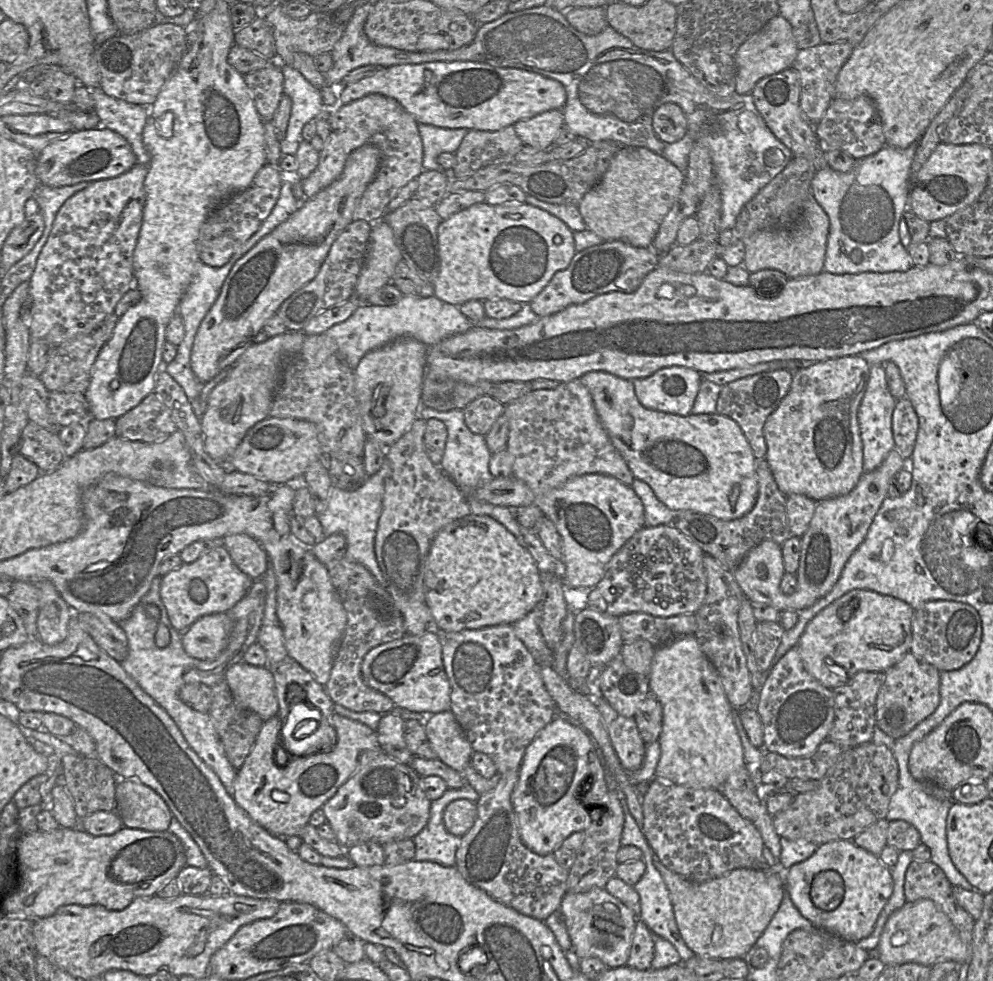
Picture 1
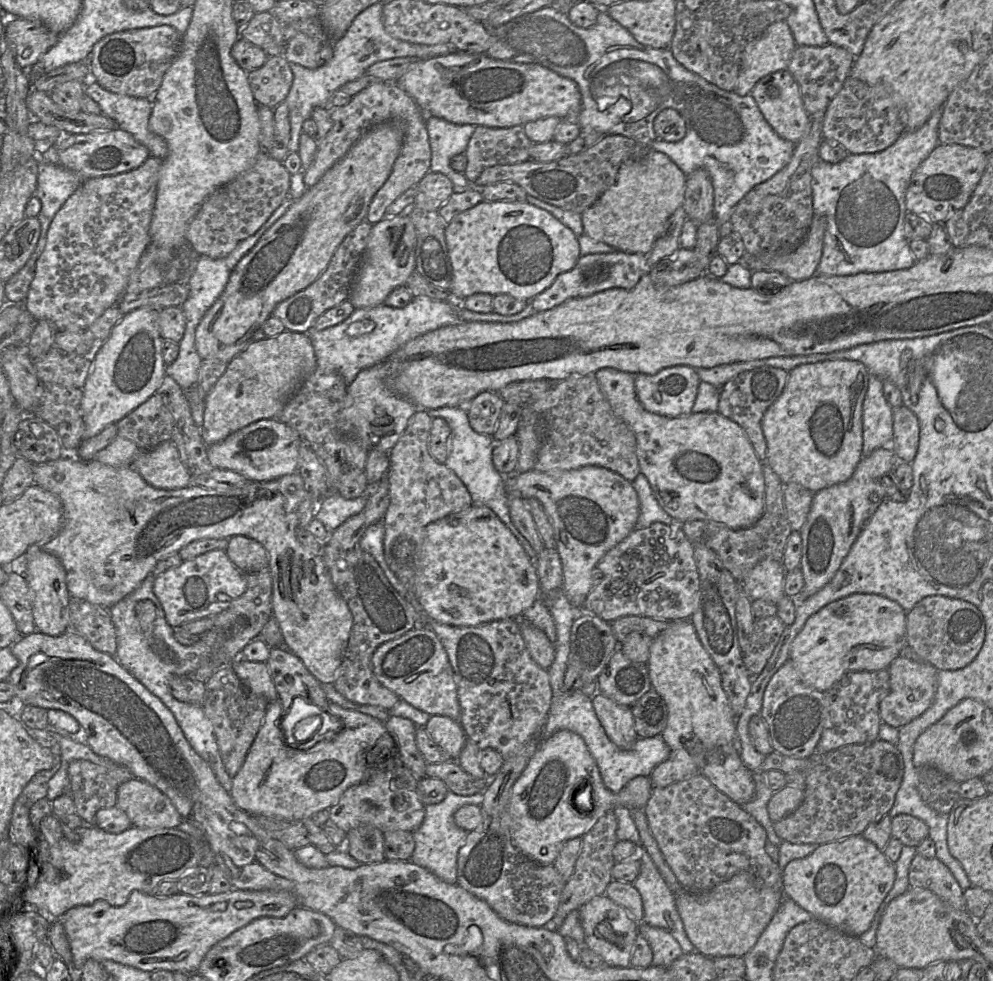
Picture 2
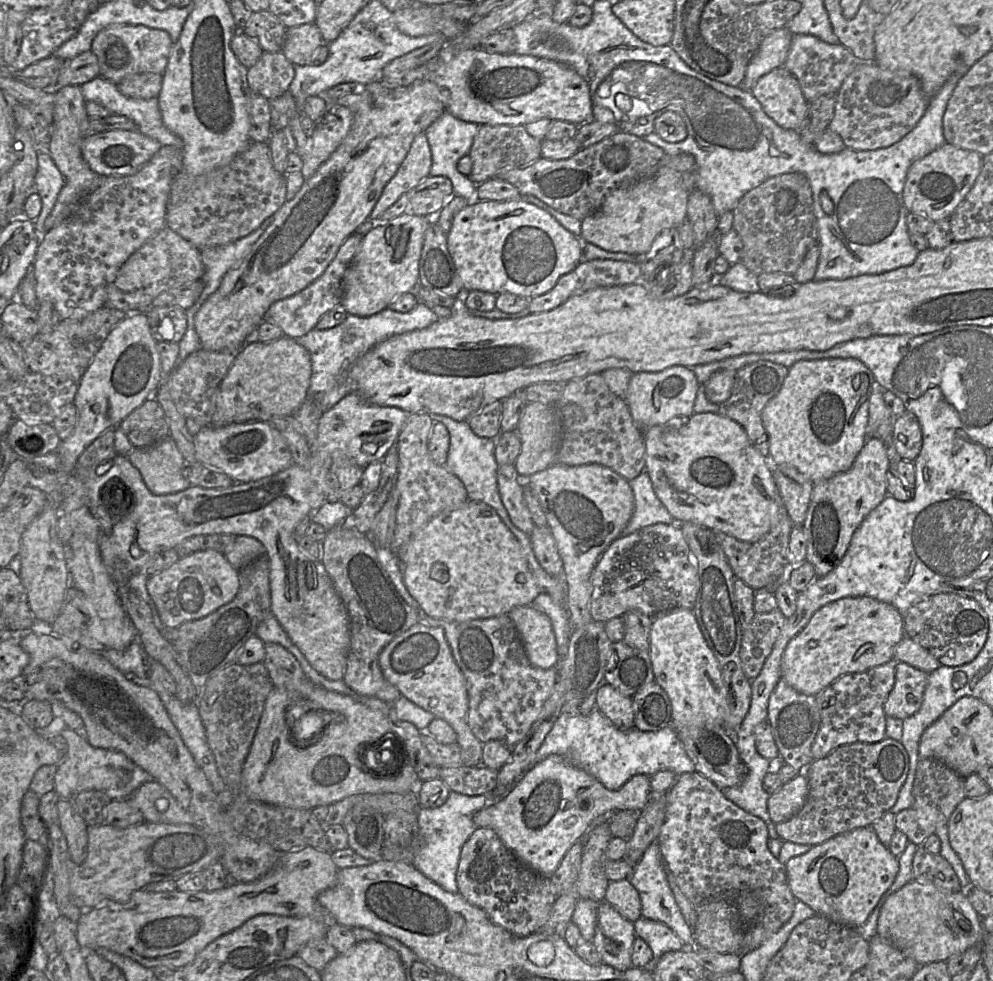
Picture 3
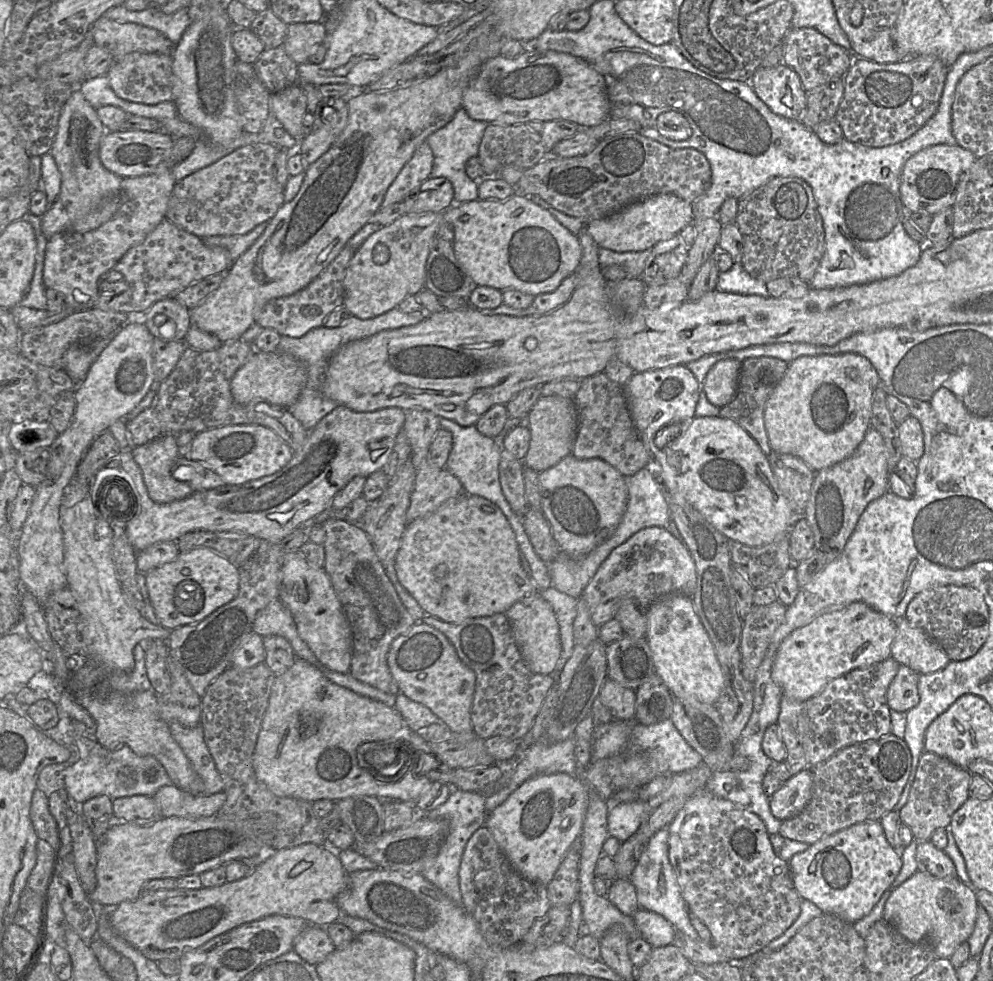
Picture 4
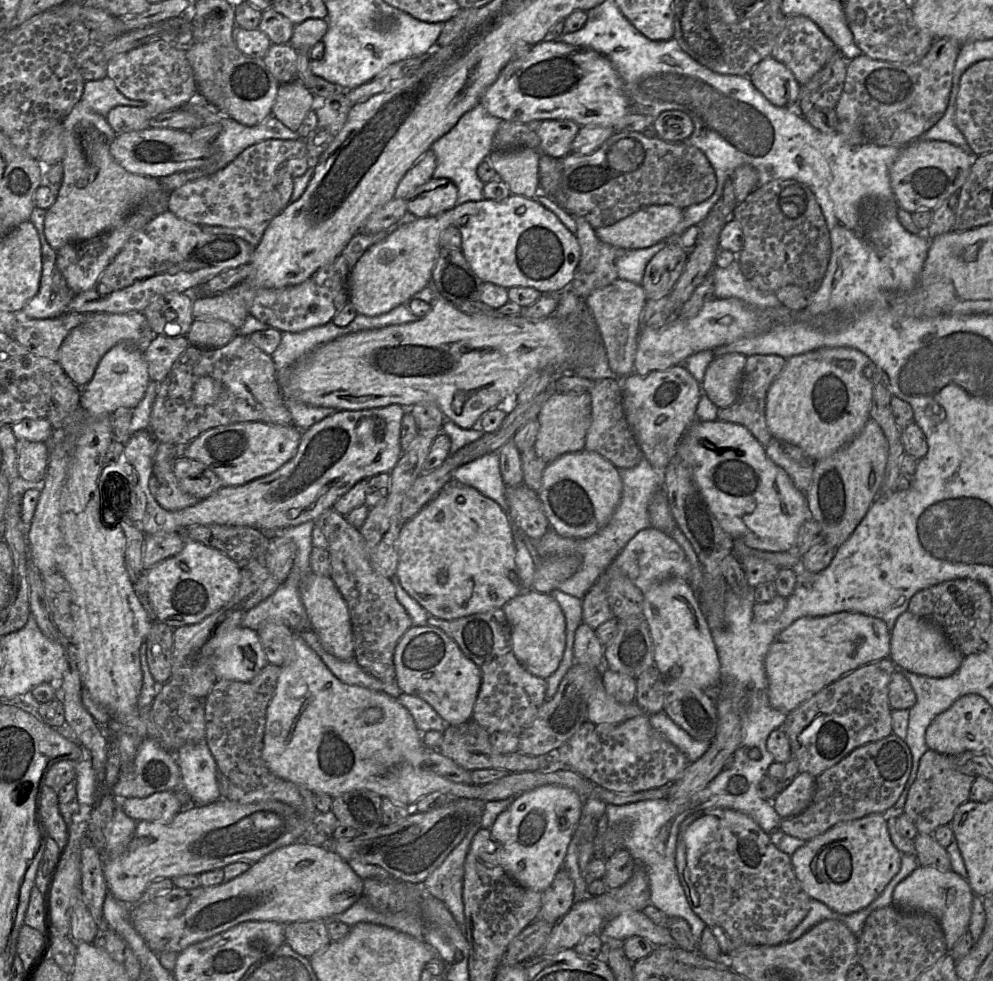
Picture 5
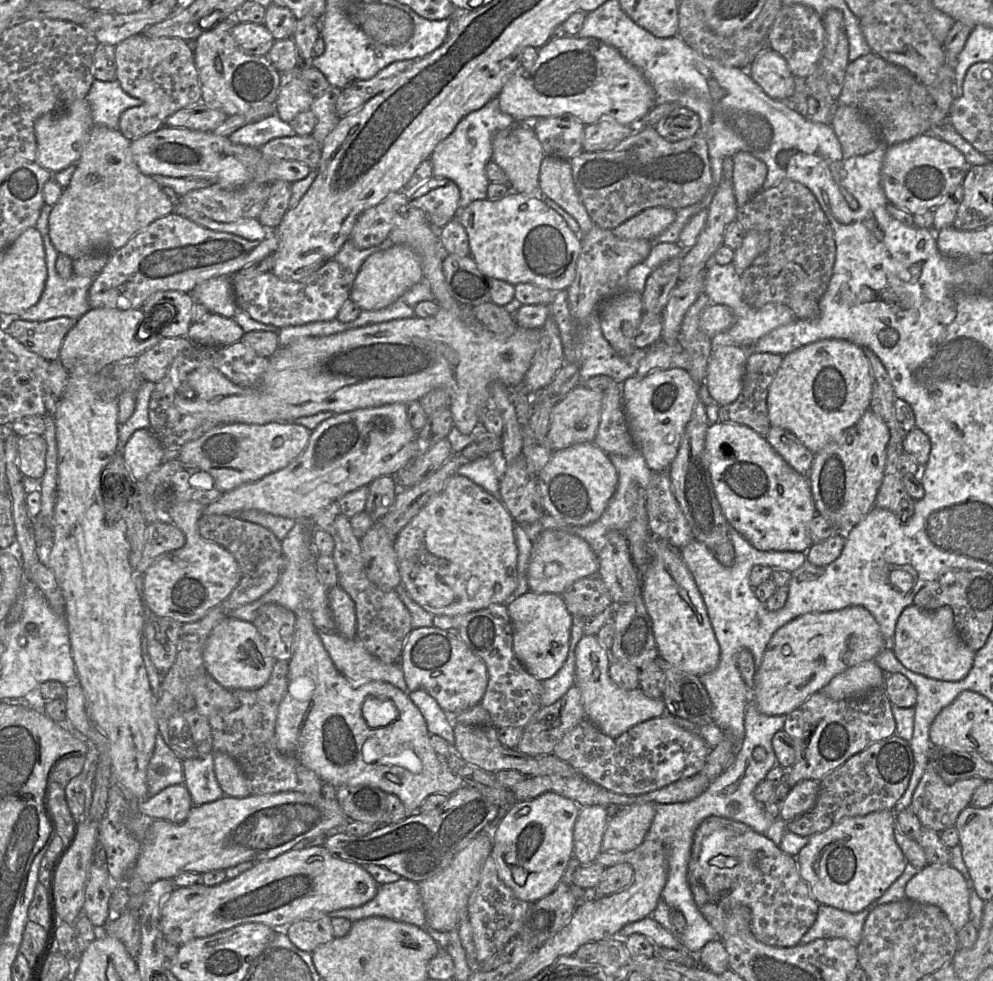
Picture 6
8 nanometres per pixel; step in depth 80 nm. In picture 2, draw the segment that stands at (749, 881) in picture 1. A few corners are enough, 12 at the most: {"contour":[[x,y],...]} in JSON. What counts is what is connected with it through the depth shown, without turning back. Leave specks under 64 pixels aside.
{"contour":[[745,871],[675,893],[695,951],[743,957],[784,899]]}

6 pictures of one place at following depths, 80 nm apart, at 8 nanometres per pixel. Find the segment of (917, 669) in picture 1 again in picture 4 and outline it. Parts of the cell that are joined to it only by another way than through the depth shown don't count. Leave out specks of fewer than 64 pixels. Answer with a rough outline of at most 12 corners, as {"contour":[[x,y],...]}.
{"contour":[[900,665],[887,690],[893,711],[919,703],[919,675]]}

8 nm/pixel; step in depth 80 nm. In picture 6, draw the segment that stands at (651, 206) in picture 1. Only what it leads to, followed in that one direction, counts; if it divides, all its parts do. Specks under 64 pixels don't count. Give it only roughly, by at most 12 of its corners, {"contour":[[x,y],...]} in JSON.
{"contour":[[648,208],[612,229],[625,240],[655,241],[676,210]]}

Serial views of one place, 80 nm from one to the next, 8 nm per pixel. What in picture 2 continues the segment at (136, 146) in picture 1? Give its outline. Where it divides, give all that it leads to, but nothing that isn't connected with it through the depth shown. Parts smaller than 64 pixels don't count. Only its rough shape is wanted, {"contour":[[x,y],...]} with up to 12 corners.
{"contour":[[95,80],[84,93],[117,127],[165,159],[166,141],[148,128],[154,99],[116,94]]}

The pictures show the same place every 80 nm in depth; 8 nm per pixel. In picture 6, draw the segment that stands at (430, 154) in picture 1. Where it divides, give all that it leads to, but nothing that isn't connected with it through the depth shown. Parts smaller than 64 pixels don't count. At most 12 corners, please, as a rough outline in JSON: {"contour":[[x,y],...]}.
{"contour":[[497,97],[466,115],[431,154],[459,208],[487,198],[492,137],[516,121]]}

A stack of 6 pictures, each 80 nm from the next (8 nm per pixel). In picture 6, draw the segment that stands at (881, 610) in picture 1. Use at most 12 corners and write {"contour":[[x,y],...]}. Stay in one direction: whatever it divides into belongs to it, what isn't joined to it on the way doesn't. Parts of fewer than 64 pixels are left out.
{"contour":[[862,606],[780,627],[752,700],[787,715],[887,643]]}

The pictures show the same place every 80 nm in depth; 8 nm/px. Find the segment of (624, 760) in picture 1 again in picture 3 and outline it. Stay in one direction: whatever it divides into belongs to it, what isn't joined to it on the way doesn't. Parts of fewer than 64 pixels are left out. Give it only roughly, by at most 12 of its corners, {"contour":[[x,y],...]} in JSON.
{"contour":[[607,683],[596,708],[618,729],[634,727],[632,698]]}

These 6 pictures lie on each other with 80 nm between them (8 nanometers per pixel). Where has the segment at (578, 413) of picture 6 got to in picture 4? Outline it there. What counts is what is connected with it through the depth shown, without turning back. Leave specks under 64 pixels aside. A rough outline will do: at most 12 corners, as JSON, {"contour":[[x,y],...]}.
{"contour":[[541,397],[524,423],[524,467],[541,473],[571,455],[573,398]]}

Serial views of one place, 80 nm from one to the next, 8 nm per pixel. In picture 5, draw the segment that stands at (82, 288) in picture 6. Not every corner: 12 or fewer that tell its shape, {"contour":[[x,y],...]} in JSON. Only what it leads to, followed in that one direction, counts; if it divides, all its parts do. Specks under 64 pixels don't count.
{"contour":[[35,208],[42,273],[38,293],[22,318],[53,319],[68,313],[75,294],[53,290],[56,251],[44,234],[47,210]]}

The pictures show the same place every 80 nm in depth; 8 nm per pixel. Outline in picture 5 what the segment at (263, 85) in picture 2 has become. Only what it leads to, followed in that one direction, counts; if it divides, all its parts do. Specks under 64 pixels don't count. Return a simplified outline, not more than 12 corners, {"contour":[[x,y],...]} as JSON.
{"contour":[[272,44],[263,61],[280,84],[297,79],[297,51]]}

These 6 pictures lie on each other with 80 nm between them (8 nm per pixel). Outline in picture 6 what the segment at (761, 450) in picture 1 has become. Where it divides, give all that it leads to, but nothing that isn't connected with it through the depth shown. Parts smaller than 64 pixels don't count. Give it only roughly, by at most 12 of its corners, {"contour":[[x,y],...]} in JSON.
{"contour":[[748,352],[741,393],[719,421],[766,437],[780,354]]}

